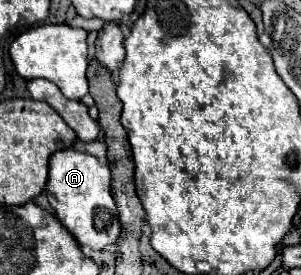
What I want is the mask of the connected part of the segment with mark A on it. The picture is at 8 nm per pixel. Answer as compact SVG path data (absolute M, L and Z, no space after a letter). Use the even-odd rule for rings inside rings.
M73 148L55 152L49 160L49 178L45 190L51 208L77 244L89 246L91 250L103 250L107 244L113 244L119 238L121 226L117 206L111 196L111 172L109 166L99 162L95 156L77 152Z

